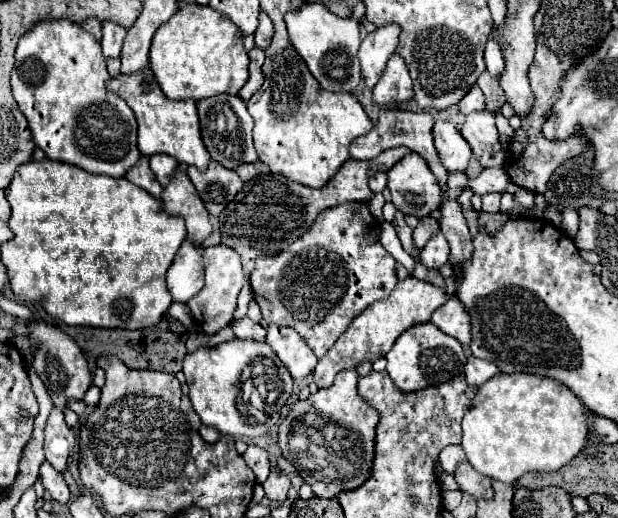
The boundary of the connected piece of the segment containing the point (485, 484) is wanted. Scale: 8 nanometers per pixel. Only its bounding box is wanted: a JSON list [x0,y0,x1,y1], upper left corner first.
[454,461,494,499]

